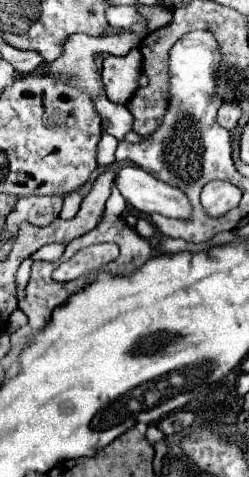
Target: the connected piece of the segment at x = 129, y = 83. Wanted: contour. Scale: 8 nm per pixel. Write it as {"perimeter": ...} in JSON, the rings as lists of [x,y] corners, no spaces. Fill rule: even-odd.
{"perimeter":[[[131,49],[125,57],[105,57],[103,61],[103,83],[107,97],[115,103],[127,103],[137,89],[141,75],[141,53]]]}

